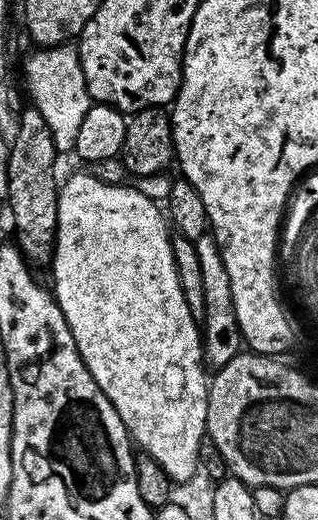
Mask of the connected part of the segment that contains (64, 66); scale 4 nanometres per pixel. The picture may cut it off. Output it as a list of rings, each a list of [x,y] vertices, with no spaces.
[[[73,46],[40,49],[30,58],[25,74],[32,103],[49,124],[58,153],[72,153],[77,147],[80,127],[93,105],[86,89],[80,51]]]

